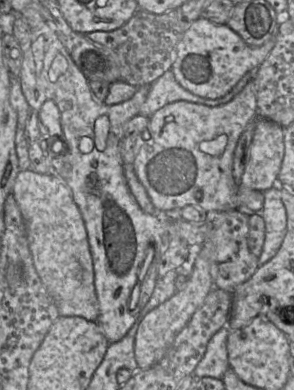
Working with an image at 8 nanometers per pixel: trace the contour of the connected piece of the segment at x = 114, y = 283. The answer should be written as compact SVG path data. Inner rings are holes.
M46 22L33 29L29 41L21 48L23 60L19 79L31 111L39 113L46 101L53 101L59 109L61 135L58 139L63 146L57 148L61 151L57 156L47 152L52 173L46 174L56 174L66 182L82 215L99 303L96 323L107 340L113 343L127 334L149 301L159 278L159 258L167 246L165 223L168 220L150 215L140 208L125 178L119 149L124 125L138 115L151 85L138 87L132 98L119 104L106 105L103 101L97 101L91 92L90 82ZM59 55L65 59L66 67L53 81L48 71ZM150 247L155 248L154 259L145 276L139 280L140 268Z

